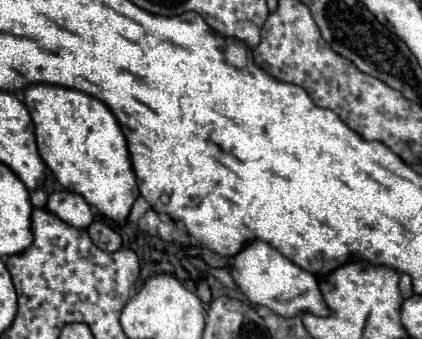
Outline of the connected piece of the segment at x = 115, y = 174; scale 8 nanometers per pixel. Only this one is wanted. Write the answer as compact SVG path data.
M52 84L28 86L24 92L24 104L36 128L38 152L58 182L66 190L84 196L86 202L96 206L100 214L124 224L134 200L140 194L130 162L128 142L112 110L98 98L80 90Z

